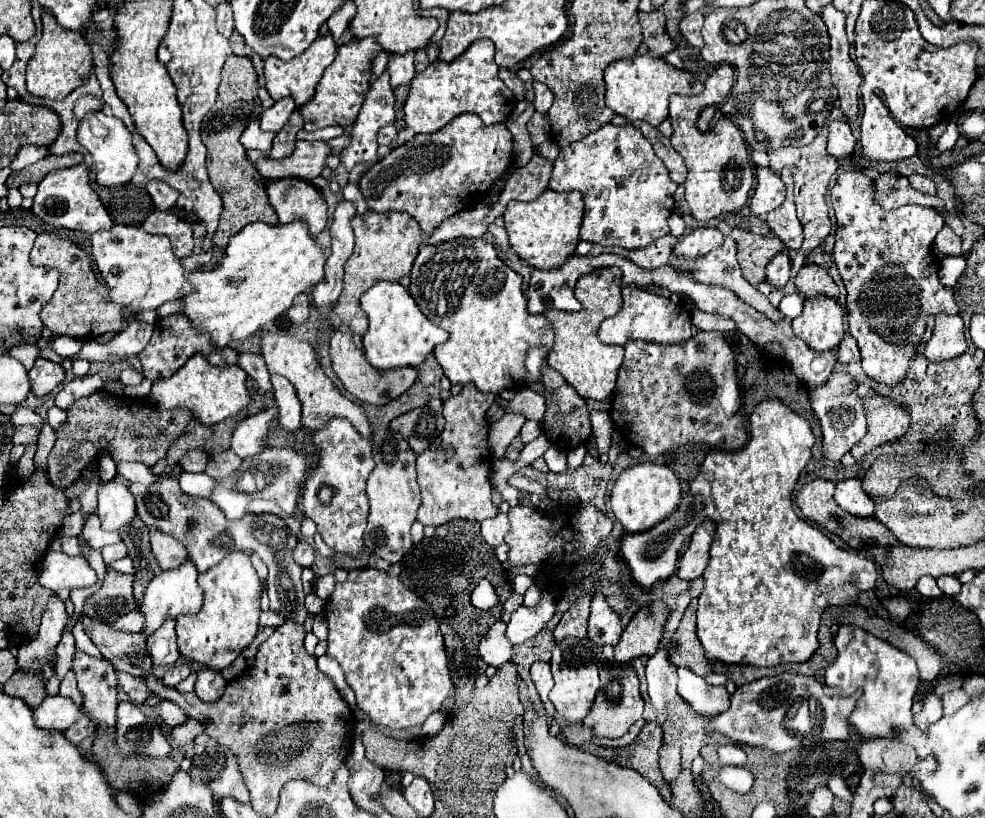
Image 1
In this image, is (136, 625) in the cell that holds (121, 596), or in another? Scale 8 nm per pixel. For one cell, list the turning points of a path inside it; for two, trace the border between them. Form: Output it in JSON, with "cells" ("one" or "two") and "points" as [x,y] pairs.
{"cells":"two","points":[[110,625],[117,621],[118,618],[121,618],[124,614],[128,614],[128,612],[131,612],[132,610],[135,610],[138,607]]}

